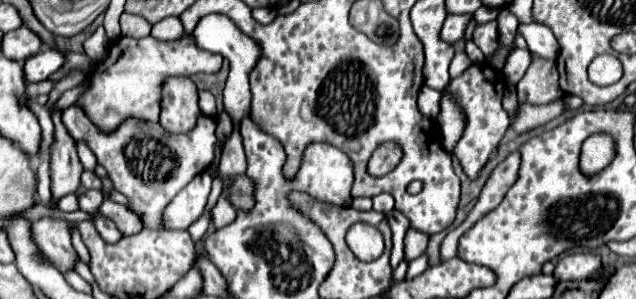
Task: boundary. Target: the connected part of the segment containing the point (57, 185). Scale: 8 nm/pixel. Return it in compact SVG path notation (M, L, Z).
M60 112L52 114L54 122L54 144L52 144L52 160L50 160L50 170L52 170L52 204L54 208L58 206L58 200L66 194L76 194L80 190L80 174L82 174L82 164L78 160L78 154L74 152L74 138L66 132Z

